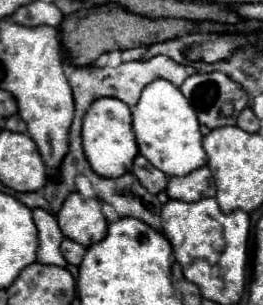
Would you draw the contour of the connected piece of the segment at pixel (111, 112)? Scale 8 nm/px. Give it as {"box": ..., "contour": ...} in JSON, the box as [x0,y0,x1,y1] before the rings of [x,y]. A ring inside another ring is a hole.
{"box":[83,98,137,178],"contour":[[[99,98],[91,104],[83,120],[83,150],[91,168],[105,178],[119,178],[129,172],[137,156],[137,142],[131,128],[131,110],[117,98]]]}

